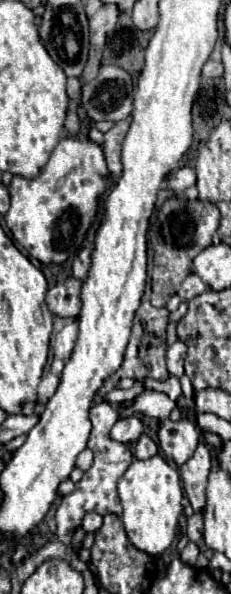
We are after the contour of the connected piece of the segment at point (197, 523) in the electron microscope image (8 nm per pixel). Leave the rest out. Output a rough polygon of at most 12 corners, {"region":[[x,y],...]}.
{"region":[[204,511],[188,517],[188,539],[198,543],[204,533]]}

